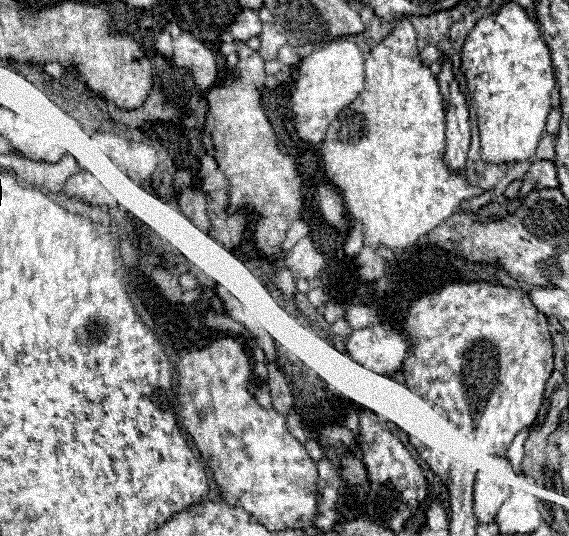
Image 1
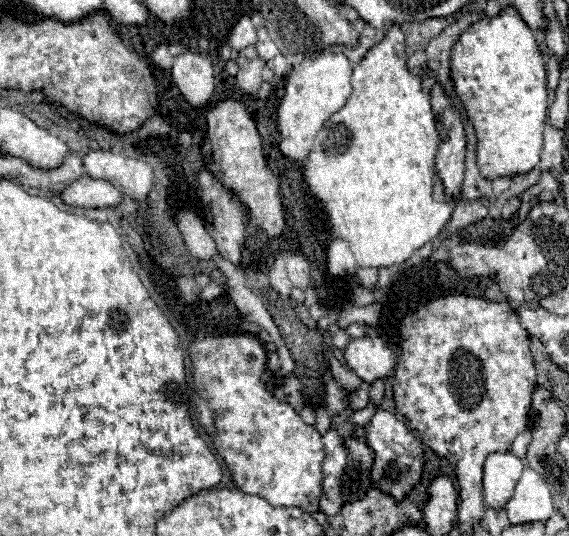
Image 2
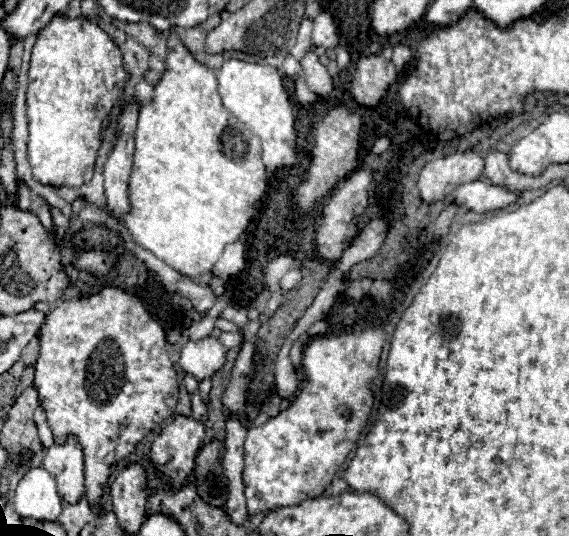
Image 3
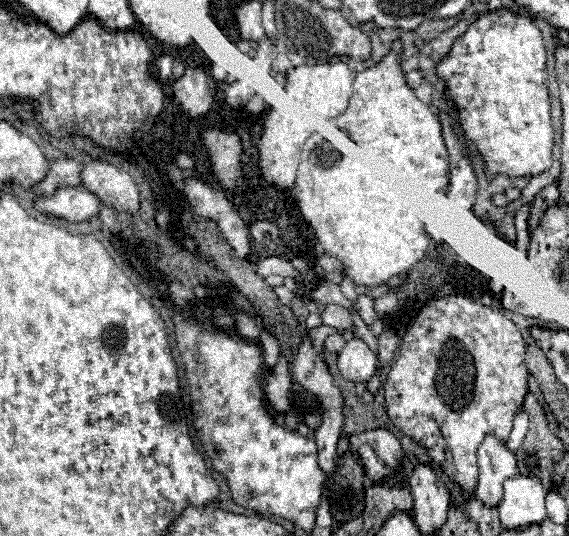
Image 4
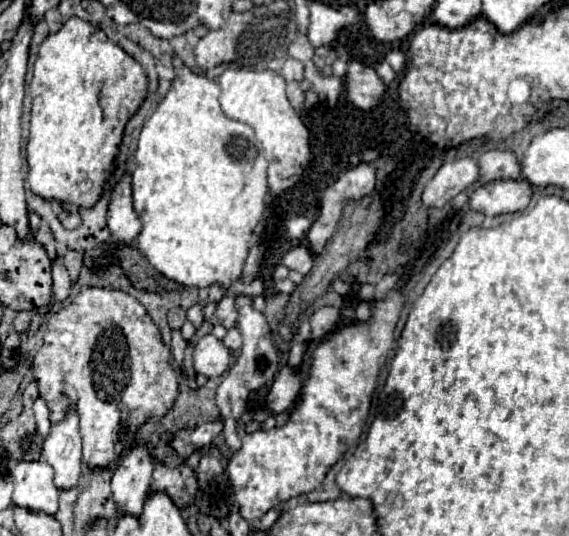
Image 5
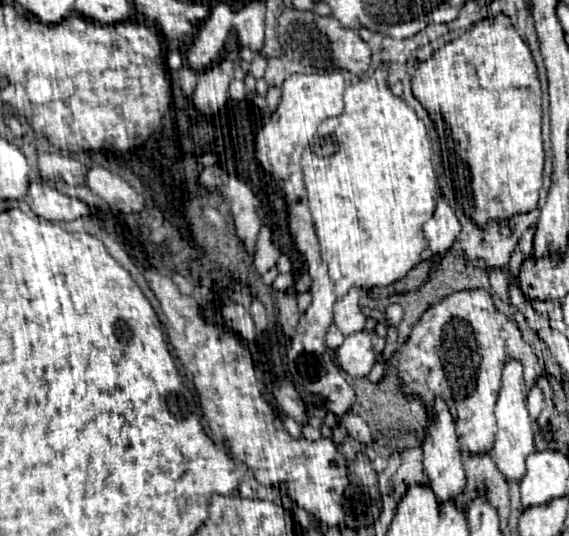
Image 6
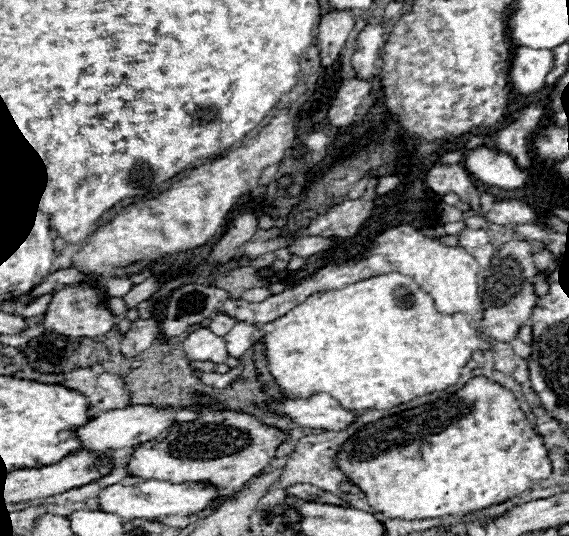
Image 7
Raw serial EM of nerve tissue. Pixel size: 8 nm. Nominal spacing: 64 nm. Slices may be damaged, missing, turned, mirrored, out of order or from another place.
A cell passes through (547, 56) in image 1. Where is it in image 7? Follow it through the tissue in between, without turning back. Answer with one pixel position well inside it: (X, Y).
(455, 455)

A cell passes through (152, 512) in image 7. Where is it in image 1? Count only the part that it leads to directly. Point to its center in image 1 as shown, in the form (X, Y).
(492, 489)

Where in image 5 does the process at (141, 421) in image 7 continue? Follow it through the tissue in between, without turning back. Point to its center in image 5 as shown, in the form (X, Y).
(130, 482)

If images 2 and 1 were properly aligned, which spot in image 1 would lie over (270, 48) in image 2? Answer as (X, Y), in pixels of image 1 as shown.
(276, 40)

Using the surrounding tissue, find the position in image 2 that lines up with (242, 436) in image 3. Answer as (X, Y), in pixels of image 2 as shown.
(326, 436)

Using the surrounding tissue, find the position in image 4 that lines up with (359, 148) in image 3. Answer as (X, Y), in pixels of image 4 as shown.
(200, 158)

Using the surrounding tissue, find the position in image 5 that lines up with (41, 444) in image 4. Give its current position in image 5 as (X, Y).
(523, 439)

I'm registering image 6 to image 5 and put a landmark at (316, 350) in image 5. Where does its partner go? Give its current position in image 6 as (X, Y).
(250, 352)

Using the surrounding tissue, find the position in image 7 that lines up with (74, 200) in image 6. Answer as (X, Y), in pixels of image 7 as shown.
(337, 62)

